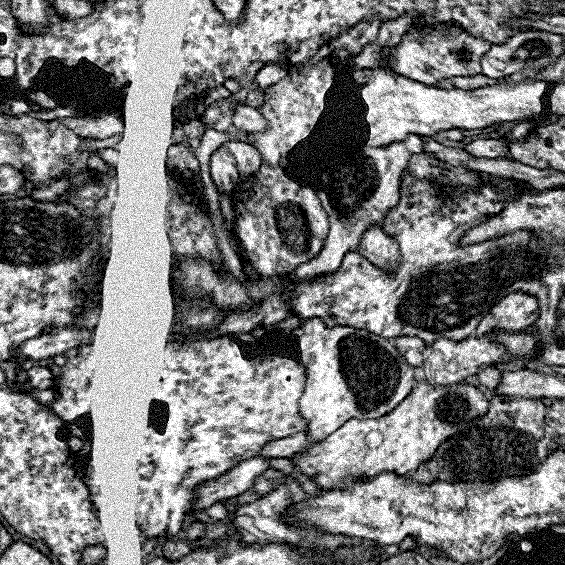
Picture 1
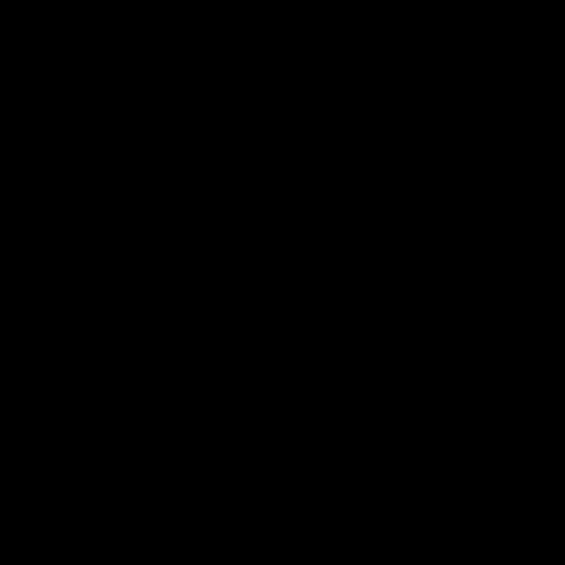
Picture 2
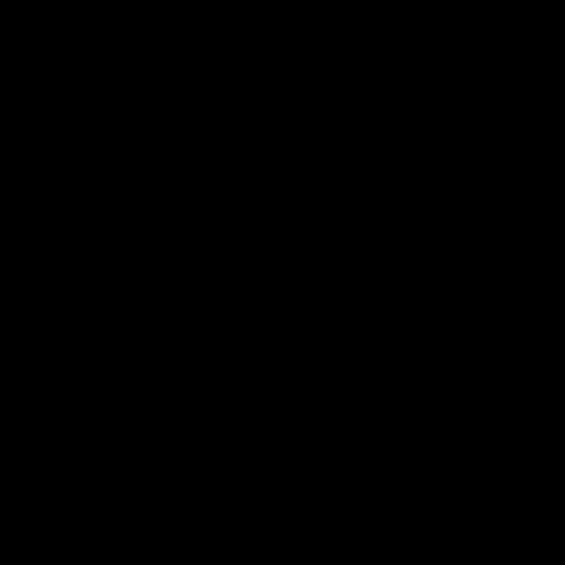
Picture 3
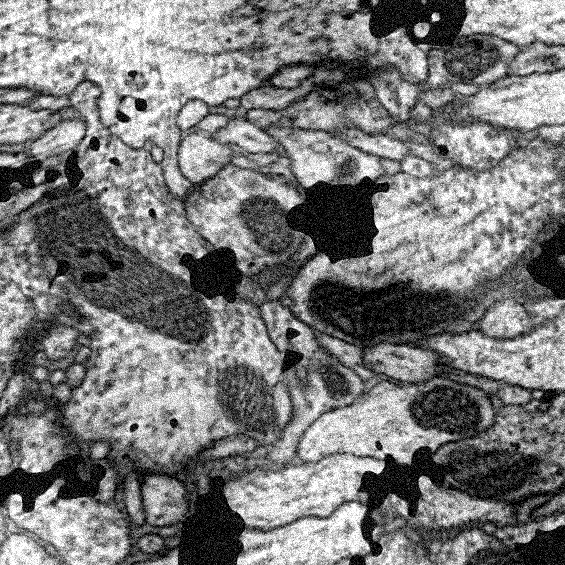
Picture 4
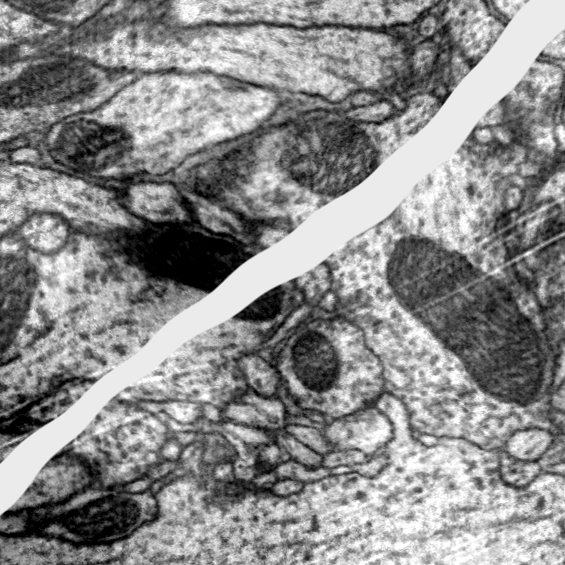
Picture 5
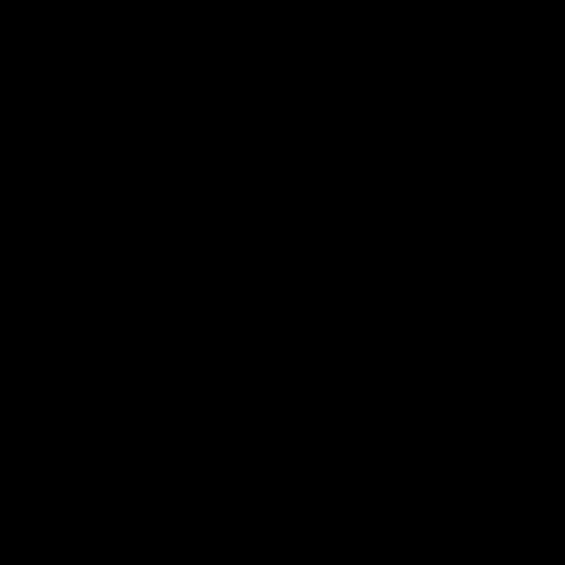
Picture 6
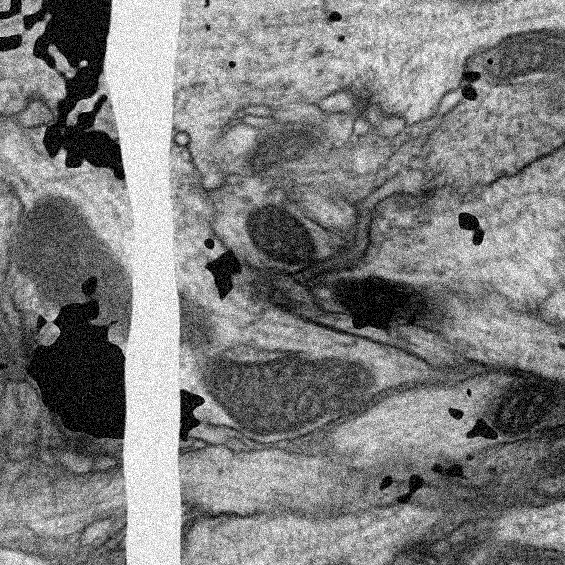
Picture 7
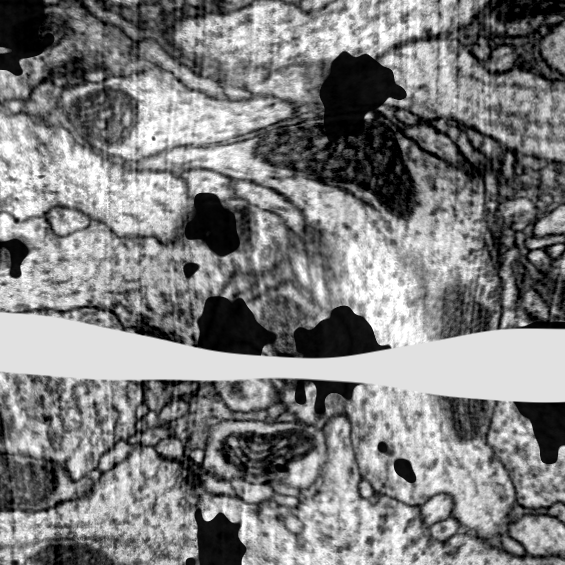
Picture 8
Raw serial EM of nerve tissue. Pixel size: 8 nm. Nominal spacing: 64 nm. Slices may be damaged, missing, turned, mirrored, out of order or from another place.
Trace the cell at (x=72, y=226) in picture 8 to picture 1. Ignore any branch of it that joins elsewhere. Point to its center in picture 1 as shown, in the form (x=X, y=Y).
(x=518, y=312)

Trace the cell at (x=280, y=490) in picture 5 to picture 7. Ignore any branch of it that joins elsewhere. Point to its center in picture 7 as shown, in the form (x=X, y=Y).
(x=343, y=101)

